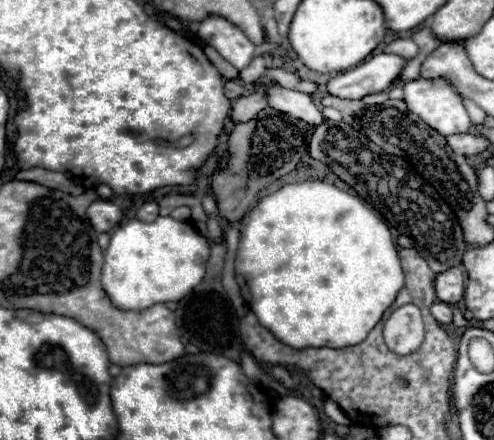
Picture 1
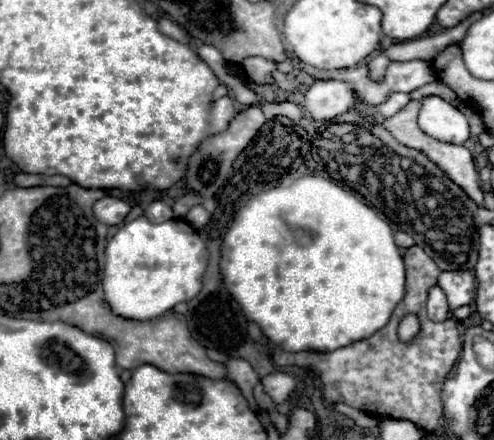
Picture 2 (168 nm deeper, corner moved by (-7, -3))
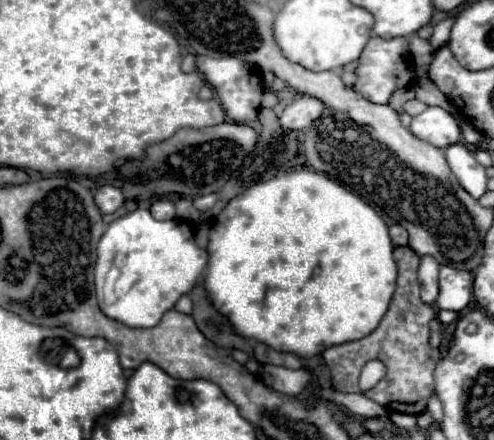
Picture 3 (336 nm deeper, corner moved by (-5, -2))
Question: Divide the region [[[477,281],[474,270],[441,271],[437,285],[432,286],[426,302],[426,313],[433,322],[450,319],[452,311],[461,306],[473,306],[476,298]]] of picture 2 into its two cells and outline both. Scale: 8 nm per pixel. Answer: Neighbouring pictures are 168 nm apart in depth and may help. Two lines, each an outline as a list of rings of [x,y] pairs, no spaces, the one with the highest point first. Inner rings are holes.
[[[474,270],[441,271],[437,285],[443,289],[451,311],[461,306],[473,306],[477,281]]]
[[[439,285],[432,286],[426,302],[426,313],[433,322],[450,319],[452,311],[447,303],[447,297]]]

